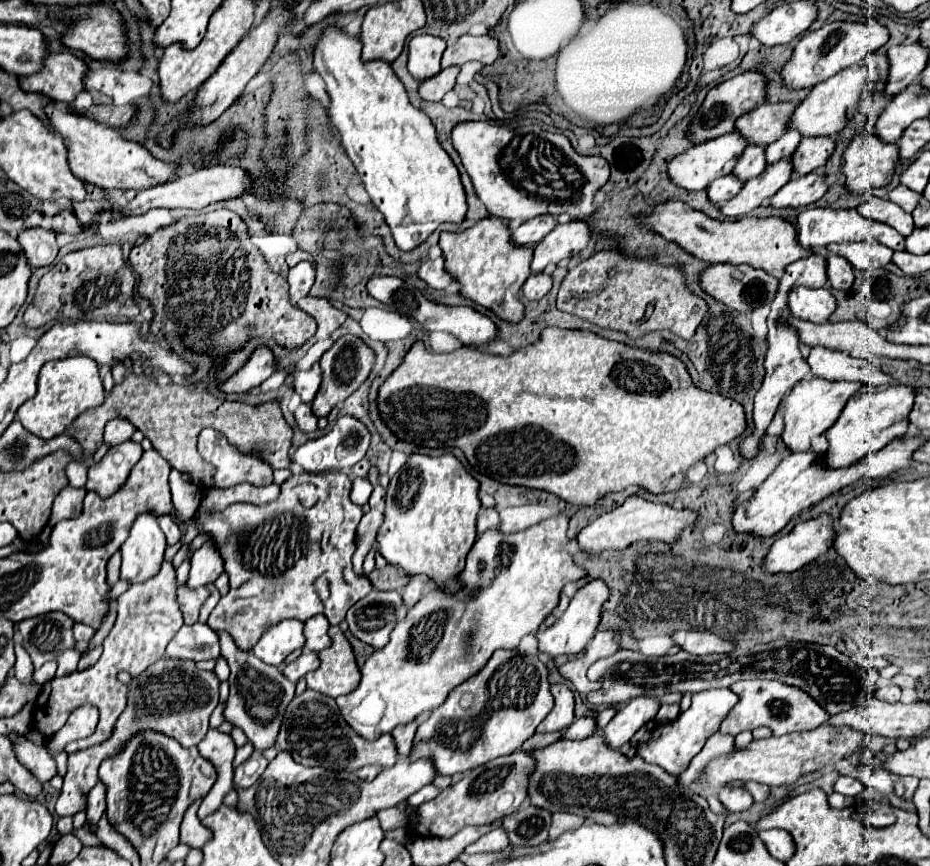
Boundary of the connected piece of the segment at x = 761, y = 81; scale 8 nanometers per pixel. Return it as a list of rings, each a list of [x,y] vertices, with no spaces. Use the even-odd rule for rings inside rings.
[[[759,69],[743,71],[741,75],[735,75],[733,79],[715,85],[715,87],[707,93],[707,97],[705,97],[699,113],[691,119],[689,131],[691,131],[693,143],[697,145],[697,143],[703,143],[703,141],[707,141],[707,139],[715,139],[715,137],[719,137],[719,135],[731,133],[731,131],[735,129],[735,121],[737,121],[741,115],[745,115],[747,111],[763,105],[765,101],[767,101],[767,79],[765,79],[765,75],[763,75]]]

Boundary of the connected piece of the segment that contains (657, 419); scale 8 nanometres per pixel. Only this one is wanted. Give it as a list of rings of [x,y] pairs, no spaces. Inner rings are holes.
[[[547,327],[541,333],[541,341],[535,345],[529,345],[517,353],[511,355],[491,355],[481,353],[471,347],[461,347],[453,353],[431,353],[423,341],[417,341],[411,351],[405,355],[403,363],[393,371],[393,375],[381,385],[379,389],[379,409],[385,417],[387,425],[405,441],[415,441],[417,445],[425,447],[459,447],[463,449],[465,457],[469,459],[471,467],[479,473],[485,473],[501,483],[509,485],[523,485],[533,489],[543,489],[549,493],[555,493],[557,497],[575,503],[575,505],[595,505],[601,501],[607,493],[623,491],[631,485],[641,485],[649,489],[651,493],[663,493],[663,491],[679,491],[687,485],[687,471],[703,461],[707,455],[711,455],[717,447],[727,445],[735,437],[739,437],[747,429],[747,419],[743,405],[739,405],[733,399],[727,399],[719,393],[705,391],[697,385],[693,385],[691,375],[685,367],[685,363],[671,355],[671,353],[659,353],[651,349],[633,347],[621,341],[611,341],[601,335],[595,335],[591,331],[579,331],[579,329],[557,329]]]

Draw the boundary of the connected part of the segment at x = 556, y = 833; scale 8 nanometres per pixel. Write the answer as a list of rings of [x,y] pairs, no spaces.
[[[555,813],[555,815],[553,815],[553,825],[551,825],[551,831],[549,831],[549,841],[559,839],[565,831],[571,831],[571,829],[575,829],[575,827],[581,827],[583,821],[585,821],[585,819],[579,817],[579,815]]]

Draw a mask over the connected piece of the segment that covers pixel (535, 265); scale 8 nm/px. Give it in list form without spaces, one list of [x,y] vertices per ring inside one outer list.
[[[571,219],[559,223],[539,245],[535,245],[535,257],[531,263],[533,273],[541,273],[549,263],[559,263],[579,255],[591,241],[591,227],[587,221]]]

